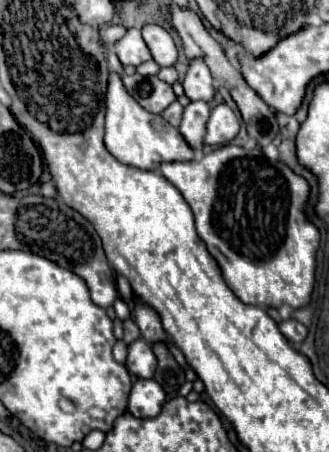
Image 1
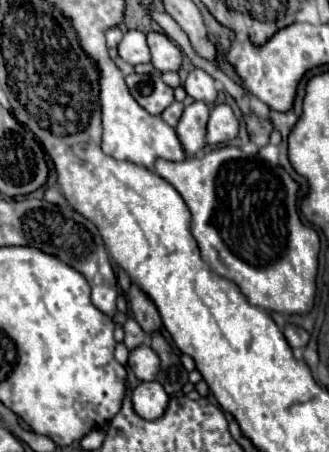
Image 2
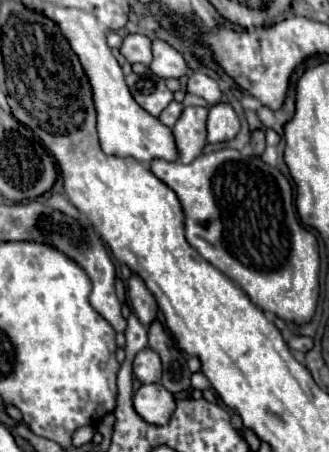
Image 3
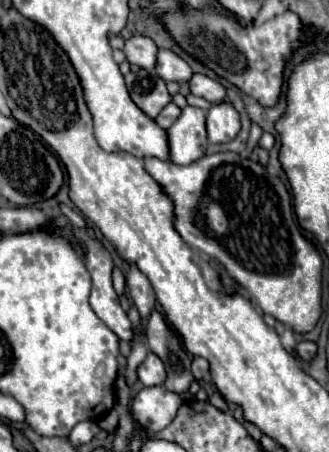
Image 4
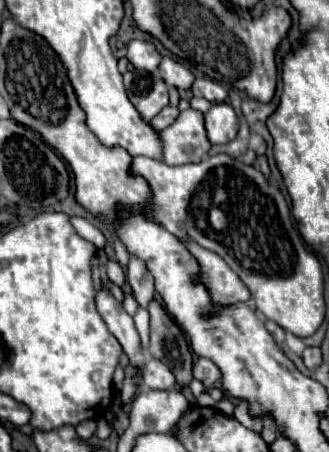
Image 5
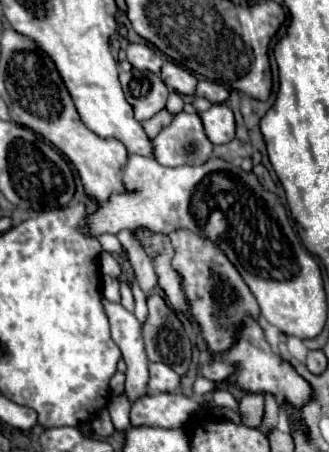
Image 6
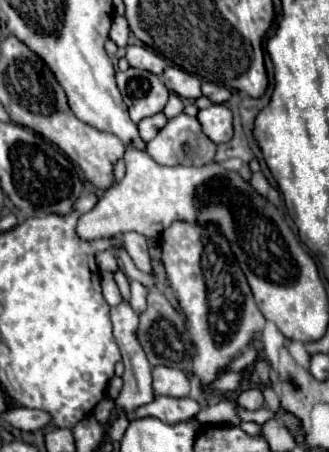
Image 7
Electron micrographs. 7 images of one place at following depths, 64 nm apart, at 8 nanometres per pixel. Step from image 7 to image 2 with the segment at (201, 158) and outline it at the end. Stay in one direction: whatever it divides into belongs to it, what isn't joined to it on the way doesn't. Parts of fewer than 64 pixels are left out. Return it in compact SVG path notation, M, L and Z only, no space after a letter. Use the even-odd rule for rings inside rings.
M194 102L184 108L184 114L176 126L178 138L180 138L188 158L192 158L206 144L204 138L206 138L208 112L210 112L210 108L204 102Z

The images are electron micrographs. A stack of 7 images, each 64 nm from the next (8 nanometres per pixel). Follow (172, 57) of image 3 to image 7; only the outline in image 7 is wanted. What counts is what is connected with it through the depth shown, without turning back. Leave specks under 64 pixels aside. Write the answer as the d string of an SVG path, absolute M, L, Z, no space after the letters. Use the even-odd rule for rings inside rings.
M166 66L164 74L164 84L170 92L176 92L180 98L198 98L202 96L200 92L200 80L188 72L184 72L178 66Z

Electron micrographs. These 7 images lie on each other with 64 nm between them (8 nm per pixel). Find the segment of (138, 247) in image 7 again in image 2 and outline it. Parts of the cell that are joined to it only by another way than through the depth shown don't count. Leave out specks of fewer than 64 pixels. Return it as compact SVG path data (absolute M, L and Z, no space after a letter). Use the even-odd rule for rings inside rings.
M134 284L130 288L130 292L128 292L128 300L130 300L130 308L132 308L132 314L134 314L134 320L142 326L142 330L148 336L152 336L154 332L162 330L162 320L160 320L160 314L156 310L156 306Z

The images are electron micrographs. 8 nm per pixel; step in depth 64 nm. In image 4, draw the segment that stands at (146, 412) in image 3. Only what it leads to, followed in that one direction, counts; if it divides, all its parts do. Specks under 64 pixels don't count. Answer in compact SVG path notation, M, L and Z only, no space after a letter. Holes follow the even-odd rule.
M164 386L142 388L132 400L132 414L136 422L148 432L164 430L176 416L182 398L168 392Z

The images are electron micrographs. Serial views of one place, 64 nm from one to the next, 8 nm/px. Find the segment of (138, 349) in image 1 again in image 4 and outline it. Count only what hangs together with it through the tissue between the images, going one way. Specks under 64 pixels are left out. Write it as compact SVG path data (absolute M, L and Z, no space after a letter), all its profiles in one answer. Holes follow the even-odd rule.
M152 352L138 366L138 380L144 386L160 386L164 382L164 376L166 376L166 370L164 370L162 360L156 354L152 354Z

